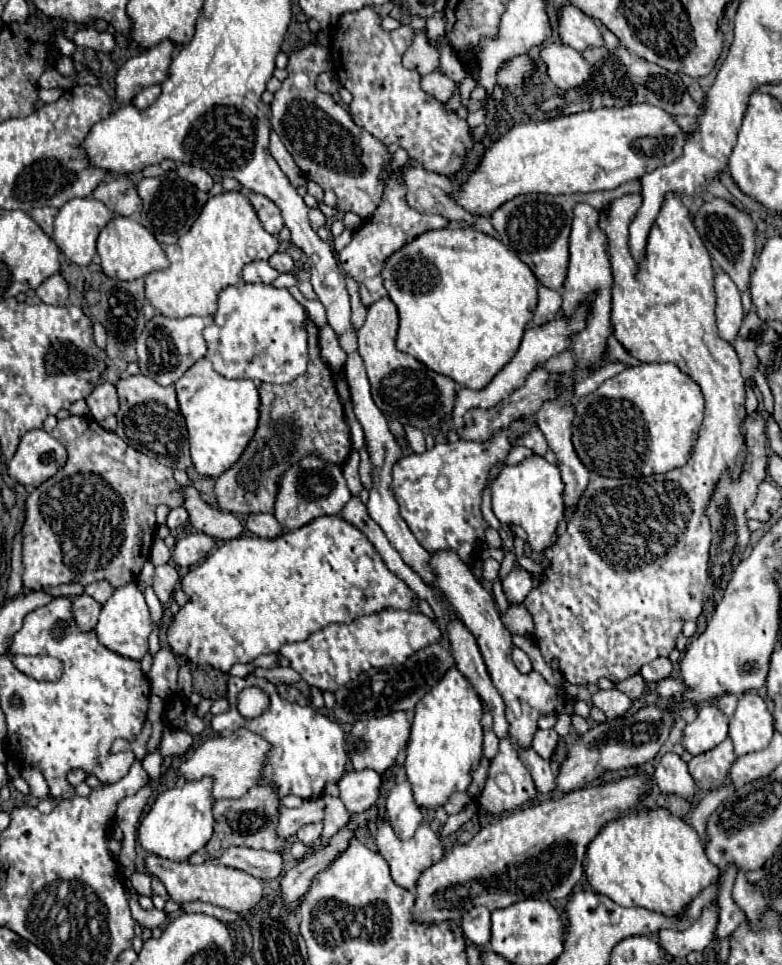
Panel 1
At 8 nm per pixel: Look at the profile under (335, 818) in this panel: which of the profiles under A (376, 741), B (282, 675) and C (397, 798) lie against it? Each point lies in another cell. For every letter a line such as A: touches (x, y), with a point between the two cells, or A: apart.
A: apart
B: apart
C: apart

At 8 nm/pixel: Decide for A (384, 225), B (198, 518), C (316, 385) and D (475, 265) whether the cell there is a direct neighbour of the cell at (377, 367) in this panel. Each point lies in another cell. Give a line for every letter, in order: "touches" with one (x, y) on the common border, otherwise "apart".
A: touches (377, 300)
B: apart
C: apart
D: touches (411, 354)

